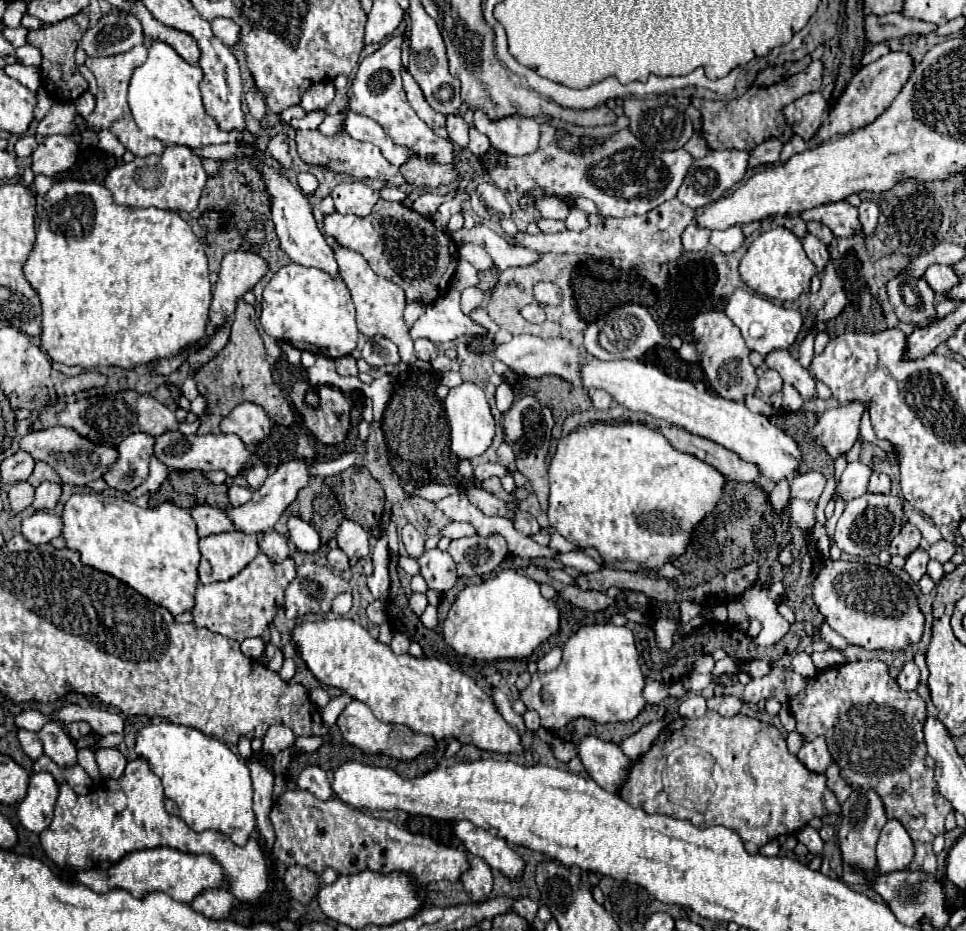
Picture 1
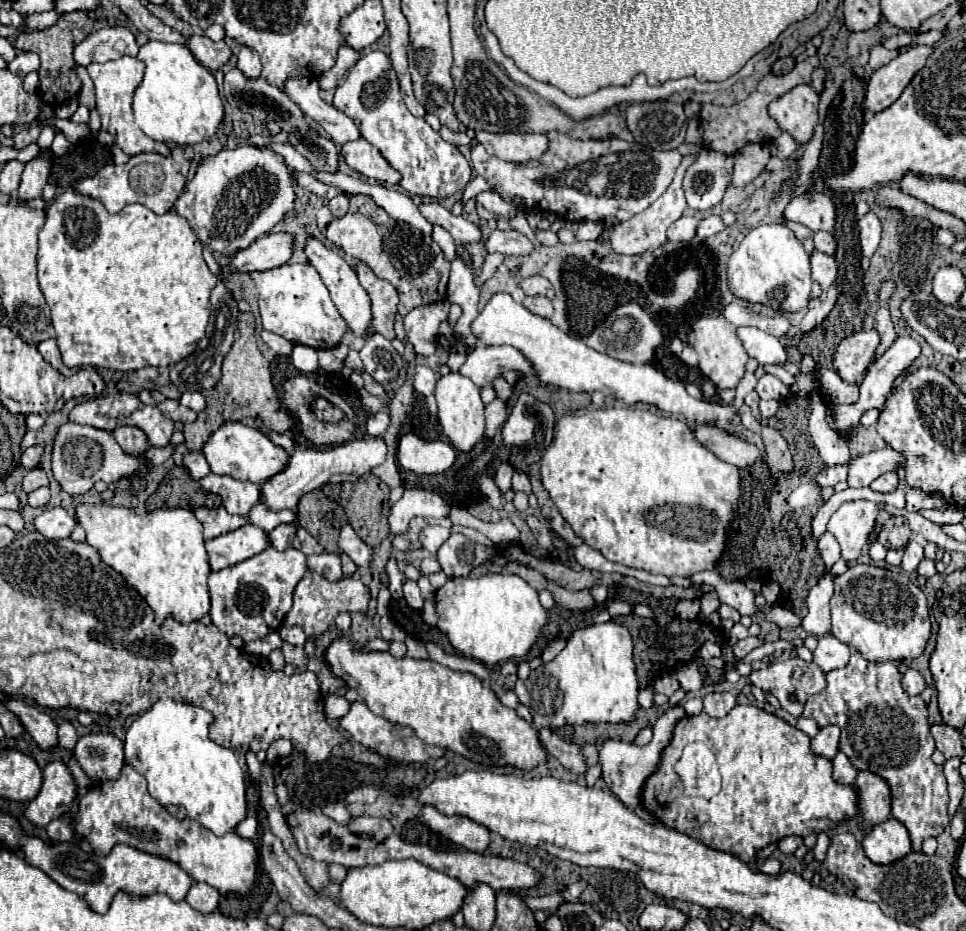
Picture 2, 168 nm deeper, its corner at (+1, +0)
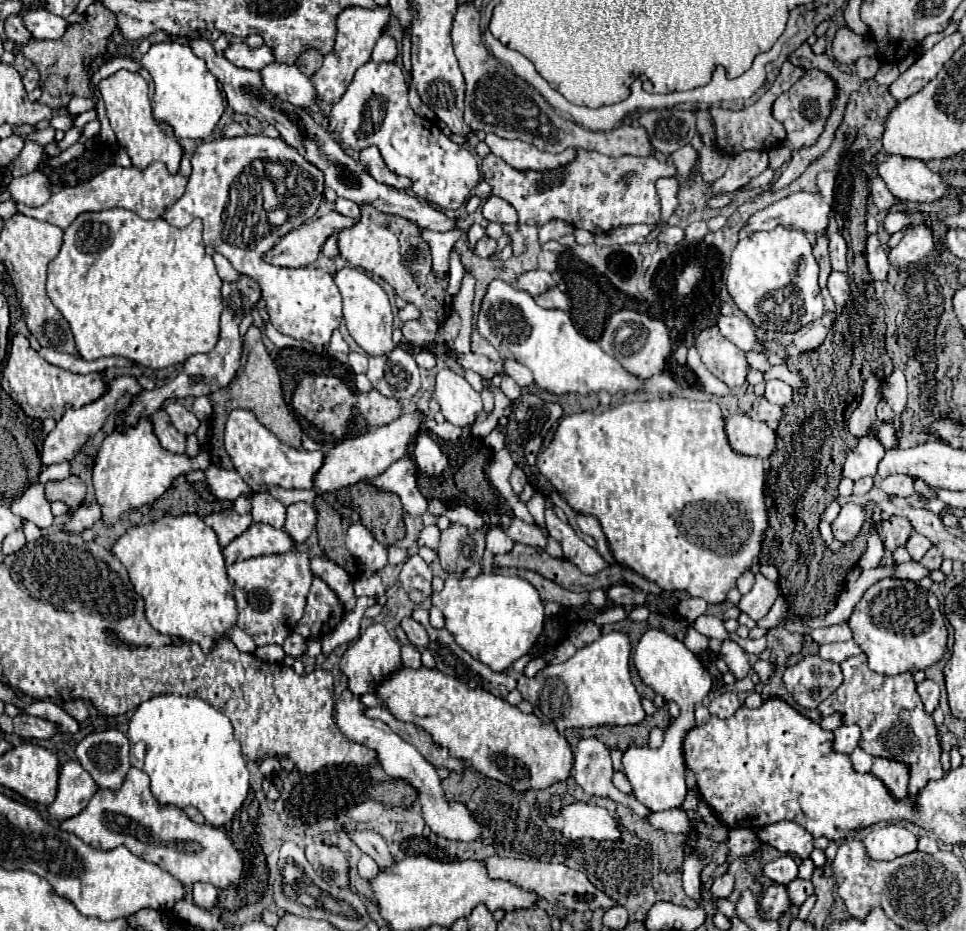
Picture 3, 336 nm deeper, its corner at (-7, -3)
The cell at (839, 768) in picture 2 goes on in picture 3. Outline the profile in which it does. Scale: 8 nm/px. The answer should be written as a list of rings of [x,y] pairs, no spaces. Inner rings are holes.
[[[856,747],[852,751],[850,759],[852,759],[852,767],[854,767],[856,773],[868,773],[870,767],[872,767],[872,761],[874,761],[874,757],[872,755],[866,755],[860,747]]]

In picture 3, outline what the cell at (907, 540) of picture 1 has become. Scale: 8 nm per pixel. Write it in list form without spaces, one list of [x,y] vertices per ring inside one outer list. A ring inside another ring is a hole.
[[[890,517],[888,521],[882,521],[878,525],[878,535],[884,541],[884,547],[888,551],[894,551],[898,547],[902,547],[910,535],[912,535],[912,525],[906,517]]]

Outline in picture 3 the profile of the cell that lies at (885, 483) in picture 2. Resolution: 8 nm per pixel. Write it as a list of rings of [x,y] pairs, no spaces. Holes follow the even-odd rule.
[[[890,475],[880,481],[880,489],[892,497],[910,497],[910,495],[914,495],[912,483],[914,481],[906,475]]]

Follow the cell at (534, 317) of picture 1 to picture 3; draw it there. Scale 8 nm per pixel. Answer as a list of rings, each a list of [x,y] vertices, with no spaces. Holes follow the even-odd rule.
[[[552,287],[550,291],[544,291],[542,295],[534,297],[534,301],[536,301],[540,307],[546,307],[546,309],[562,309],[562,311],[568,311],[568,309],[570,309],[568,297],[566,297],[558,287]]]

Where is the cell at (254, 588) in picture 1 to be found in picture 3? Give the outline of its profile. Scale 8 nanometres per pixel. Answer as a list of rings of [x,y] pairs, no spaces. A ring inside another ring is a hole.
[[[290,549],[280,555],[252,557],[228,565],[228,577],[234,585],[234,601],[238,609],[236,625],[252,635],[258,647],[282,645],[296,629],[306,607],[306,595],[314,579],[310,571],[310,555],[302,549]]]

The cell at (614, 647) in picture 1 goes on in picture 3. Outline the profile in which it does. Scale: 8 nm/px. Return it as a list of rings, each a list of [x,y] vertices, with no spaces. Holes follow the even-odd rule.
[[[610,631],[594,643],[576,651],[574,657],[560,665],[546,665],[536,677],[520,677],[518,691],[532,703],[534,715],[544,723],[552,723],[560,733],[572,727],[598,725],[636,725],[646,713],[640,695],[630,677],[632,643],[626,633]]]

